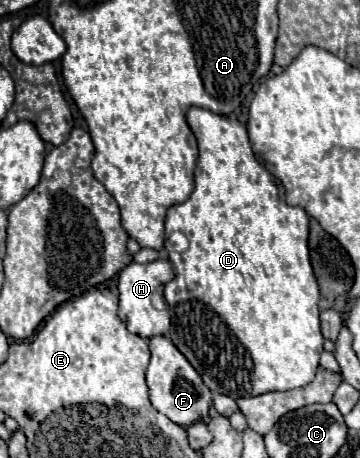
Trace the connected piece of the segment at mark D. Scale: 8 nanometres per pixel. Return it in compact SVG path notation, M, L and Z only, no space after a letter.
M190 108L186 118L198 140L200 154L198 154L198 164L194 170L194 192L190 194L190 198L186 202L168 210L164 224L164 247L170 254L170 262L174 264L174 270L176 270L174 280L170 280L164 286L164 296L166 296L168 308L170 308L170 316L172 316L172 326L170 326L168 336L176 344L176 348L180 348L180 352L184 352L184 356L188 356L188 362L192 364L192 368L196 368L196 372L200 372L200 378L204 380L204 384L208 384L208 388L212 392L226 394L234 400L244 398L244 396L260 396L264 392L284 392L284 390L306 386L314 380L316 370L318 370L318 360L324 350L322 348L324 336L320 332L320 320L318 320L320 290L318 290L318 282L314 278L310 256L308 256L308 216L302 208L286 204L284 188L266 168L262 168L258 164L258 160L250 148L248 132L240 122L228 120L220 114L214 114L204 108Z

